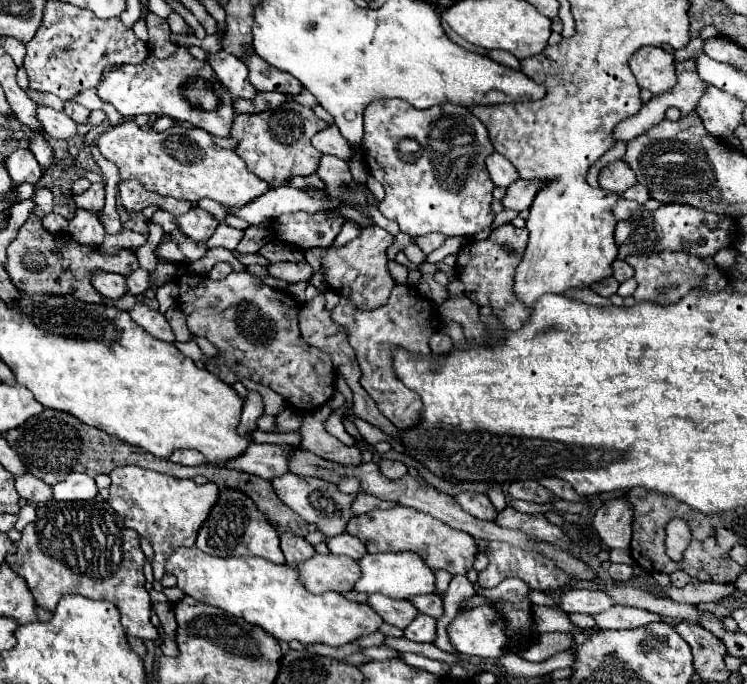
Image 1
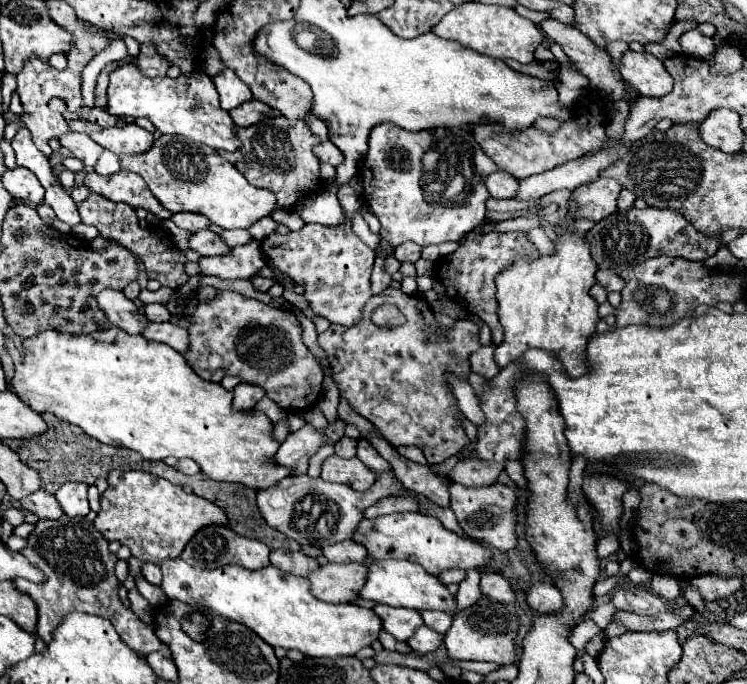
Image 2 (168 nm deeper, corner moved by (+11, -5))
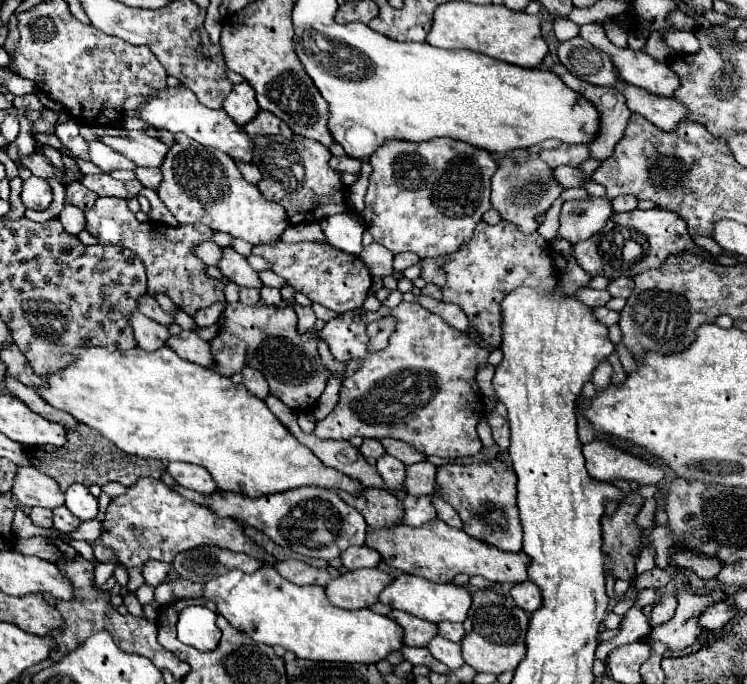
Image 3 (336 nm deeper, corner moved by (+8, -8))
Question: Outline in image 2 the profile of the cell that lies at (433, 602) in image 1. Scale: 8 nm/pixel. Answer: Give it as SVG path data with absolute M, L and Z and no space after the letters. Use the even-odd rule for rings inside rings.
M424 610L420 612L424 618L424 624L440 634L446 634L448 628L452 626L452 616L446 612L436 612L436 610Z

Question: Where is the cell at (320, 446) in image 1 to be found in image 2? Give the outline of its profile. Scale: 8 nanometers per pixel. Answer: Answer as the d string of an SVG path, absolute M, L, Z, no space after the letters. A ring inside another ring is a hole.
M330 456L322 464L320 478L328 482L348 484L354 490L368 490L374 484L376 474L372 474L372 470L368 470L368 466L364 466L358 458L344 460L340 456Z

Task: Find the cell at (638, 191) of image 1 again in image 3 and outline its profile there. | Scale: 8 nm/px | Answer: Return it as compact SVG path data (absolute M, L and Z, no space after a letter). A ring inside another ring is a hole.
M621 195L621 197L615 197L611 205L615 211L633 211L637 207L637 199L631 195Z

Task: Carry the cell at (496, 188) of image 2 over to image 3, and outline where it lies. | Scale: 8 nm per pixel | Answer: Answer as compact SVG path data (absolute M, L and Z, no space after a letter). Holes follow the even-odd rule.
M507 157L499 159L499 169L493 175L491 181L491 205L493 209L497 209L501 213L501 219L513 221L515 225L523 227L525 233L533 233L539 225L535 223L535 215L547 211L553 201L559 197L559 193L563 189L559 189L559 185L555 185L551 181L551 167L543 165L543 161L539 161L539 157L531 157L531 161L525 163L515 163L515 161L507 161Z

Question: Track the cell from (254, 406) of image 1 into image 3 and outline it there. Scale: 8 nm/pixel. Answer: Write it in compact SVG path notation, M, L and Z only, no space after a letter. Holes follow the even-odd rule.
M243 369L243 385L247 387L247 391L257 397L257 399L267 399L267 393L269 393L269 385L265 381L265 377L255 371L255 369Z

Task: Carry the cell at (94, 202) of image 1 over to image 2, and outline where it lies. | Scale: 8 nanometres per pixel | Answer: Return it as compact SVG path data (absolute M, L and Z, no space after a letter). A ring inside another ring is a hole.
M90 194L84 202L78 204L78 210L80 210L80 218L84 224L96 226L100 236L122 244L134 256L138 256L146 268L148 278L154 278L162 286L168 286L168 288L178 288L184 282L188 282L190 276L184 272L184 264L186 264L184 252L172 242L170 234L166 234L162 228L156 228L156 230L154 228L140 228L138 216L136 216L132 206L122 204L122 202L116 204L116 202L104 198L100 194Z

